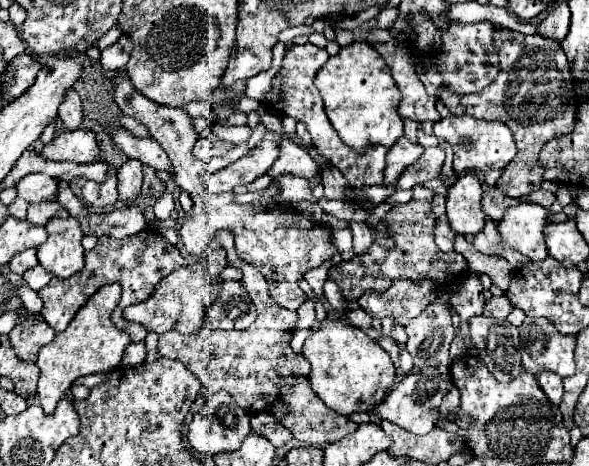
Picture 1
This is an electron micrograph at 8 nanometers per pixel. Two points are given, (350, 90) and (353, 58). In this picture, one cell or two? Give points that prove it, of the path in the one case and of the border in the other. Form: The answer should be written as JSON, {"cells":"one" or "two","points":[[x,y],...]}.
{"cells":"one","points":[[353,74]]}

